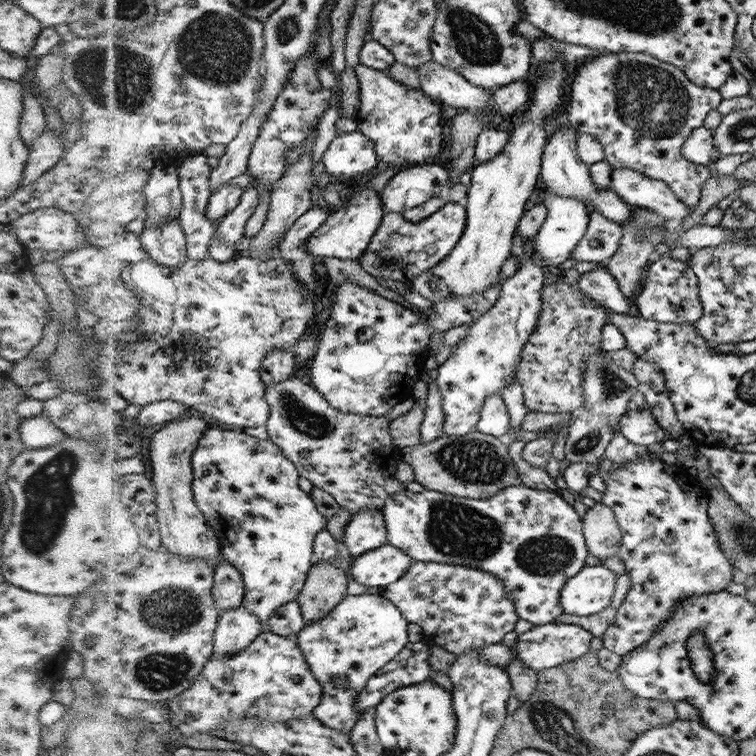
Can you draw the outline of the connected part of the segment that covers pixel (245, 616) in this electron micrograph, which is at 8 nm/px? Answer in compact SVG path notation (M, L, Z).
M246 605L222 612L215 638L215 654L227 657L249 647L267 629Z

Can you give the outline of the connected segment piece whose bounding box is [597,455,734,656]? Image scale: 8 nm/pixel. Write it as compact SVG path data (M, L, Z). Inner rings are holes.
M660 455L625 462L618 470L612 470L611 462L604 456L597 467L597 475L604 479L606 485L601 503L613 509L621 528L621 548L616 555L624 562L632 580L630 590L617 608L614 622L601 636L604 647L622 656L650 642L684 599L724 590L732 582L734 566L724 550L718 550L719 538L716 538L708 513L706 492L698 479L688 474L687 468L677 463L667 464Z

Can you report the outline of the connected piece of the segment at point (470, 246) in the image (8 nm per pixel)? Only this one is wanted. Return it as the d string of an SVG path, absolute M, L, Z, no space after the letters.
M557 58L549 62L540 60L538 69L542 74L538 76L538 87L531 95L530 103L515 117L514 133L510 135L505 150L488 162L476 163L470 170L470 188L465 199L467 222L460 241L446 259L418 275L410 284L429 302L484 292L501 280L501 268L511 256L514 234L521 217L525 215L524 206L529 202L541 175L544 146L550 136L542 126L552 114L562 110L562 107L566 108L562 98L566 80L564 67L567 63Z

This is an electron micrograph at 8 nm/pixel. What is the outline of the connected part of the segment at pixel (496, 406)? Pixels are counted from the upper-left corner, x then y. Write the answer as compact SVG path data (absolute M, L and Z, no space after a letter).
M492 395L485 400L477 431L498 437L508 445L507 432L510 430L510 415L505 401L500 395Z

